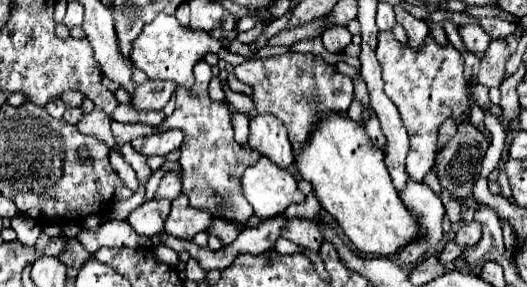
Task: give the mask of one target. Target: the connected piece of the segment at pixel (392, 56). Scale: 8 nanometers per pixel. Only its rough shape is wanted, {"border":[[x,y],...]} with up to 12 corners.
{"border":[[379,32],[385,94],[423,182],[447,116],[469,118],[463,58],[429,35],[417,52]]}

